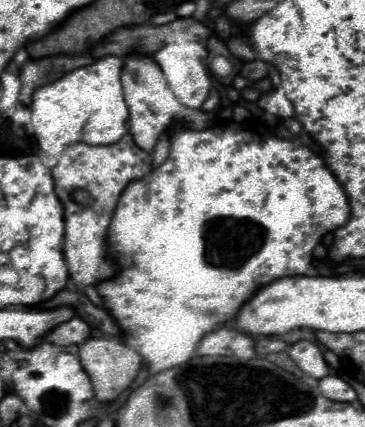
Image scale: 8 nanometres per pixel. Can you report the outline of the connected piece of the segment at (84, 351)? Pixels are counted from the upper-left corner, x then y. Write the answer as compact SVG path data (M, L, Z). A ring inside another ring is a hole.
M90 337L84 343L80 343L78 359L94 385L98 401L116 399L122 391L126 391L130 387L130 383L134 381L134 377L138 375L138 371L142 367L142 357L134 349L130 349L120 339L106 339L106 337Z

